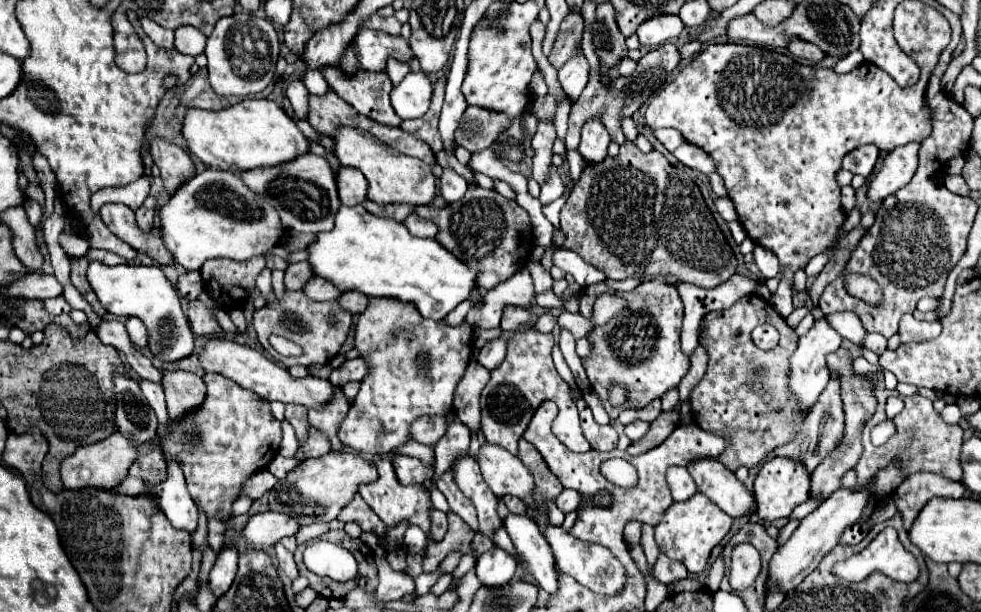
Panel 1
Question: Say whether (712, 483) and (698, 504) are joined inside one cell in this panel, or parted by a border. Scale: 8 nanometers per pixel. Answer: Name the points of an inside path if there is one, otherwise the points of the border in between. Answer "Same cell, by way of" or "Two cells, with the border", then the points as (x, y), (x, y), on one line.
Two cells, with the border (698, 492), (706, 495), (727, 515), (734, 518)

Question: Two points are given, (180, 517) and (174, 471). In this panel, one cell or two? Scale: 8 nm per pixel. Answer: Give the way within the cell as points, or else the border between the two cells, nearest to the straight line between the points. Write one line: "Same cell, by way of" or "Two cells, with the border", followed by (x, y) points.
Same cell, by way of (174, 508)

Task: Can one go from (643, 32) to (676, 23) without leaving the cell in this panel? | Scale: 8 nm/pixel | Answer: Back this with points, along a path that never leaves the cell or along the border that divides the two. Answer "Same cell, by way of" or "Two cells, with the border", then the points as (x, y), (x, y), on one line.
Same cell, by way of (659, 32)

